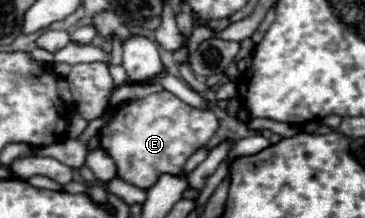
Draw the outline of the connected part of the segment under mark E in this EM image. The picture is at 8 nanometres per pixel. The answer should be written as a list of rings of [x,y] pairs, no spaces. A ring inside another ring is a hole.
[[[163,90],[119,106],[107,126],[99,130],[99,146],[113,156],[121,180],[147,190],[163,174],[177,176],[187,158],[209,142],[217,126],[217,116],[211,110],[195,110],[175,94]]]

